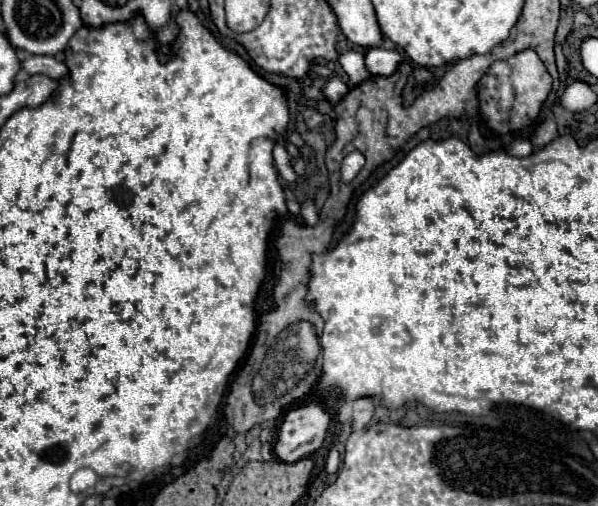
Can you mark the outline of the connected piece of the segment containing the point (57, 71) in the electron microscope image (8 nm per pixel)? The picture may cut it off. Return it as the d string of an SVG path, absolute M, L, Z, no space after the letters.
M27 56L23 60L23 68L29 74L45 74L55 80L65 78L69 74L67 66L61 60L57 60L55 56Z

